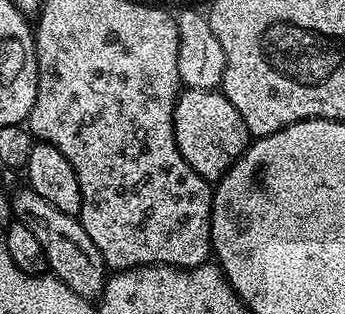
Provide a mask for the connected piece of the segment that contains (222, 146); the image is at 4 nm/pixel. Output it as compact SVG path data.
M185 88L174 107L174 139L178 143L178 151L182 151L182 159L198 171L208 182L215 183L224 176L229 169L244 154L244 150L250 144L250 134L242 115L234 111L234 103L224 97L223 92L211 89L189 89Z

